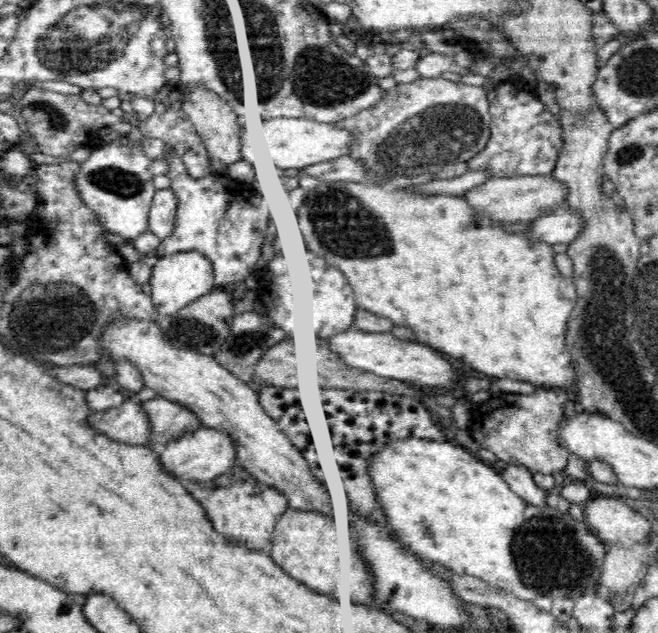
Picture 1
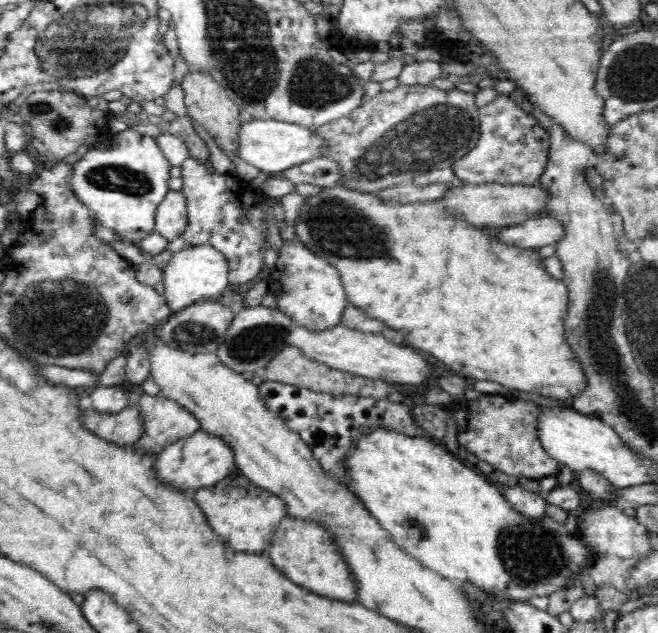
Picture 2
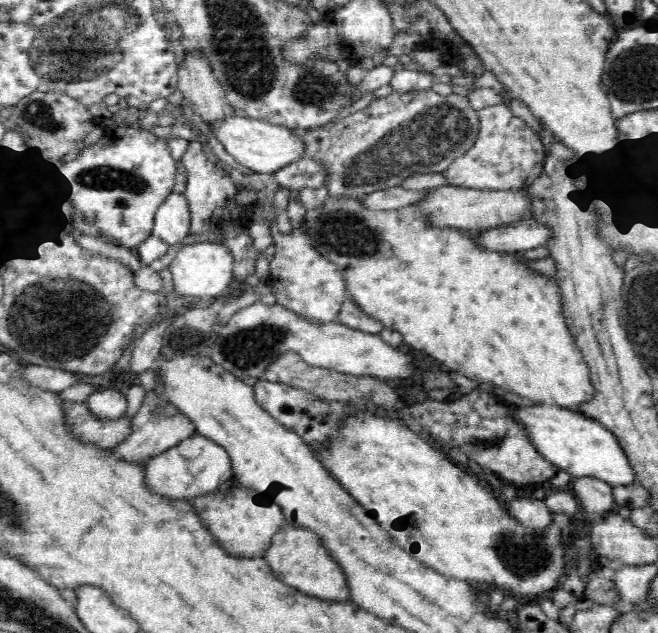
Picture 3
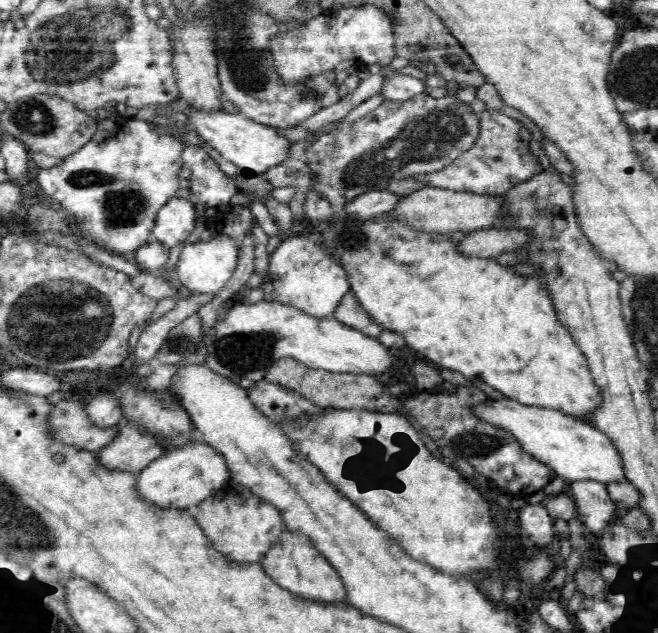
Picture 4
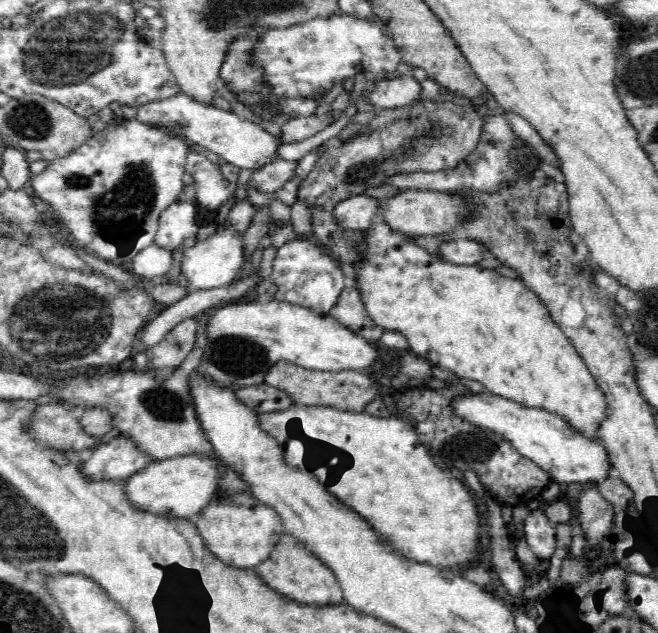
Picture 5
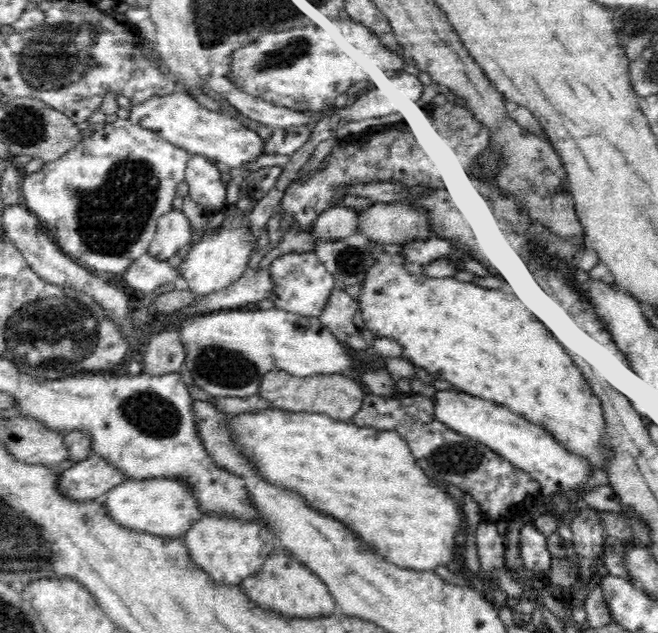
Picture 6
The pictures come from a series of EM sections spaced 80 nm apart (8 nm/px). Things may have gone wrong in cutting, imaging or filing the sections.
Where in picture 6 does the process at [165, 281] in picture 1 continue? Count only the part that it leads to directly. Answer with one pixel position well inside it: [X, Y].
[218, 262]

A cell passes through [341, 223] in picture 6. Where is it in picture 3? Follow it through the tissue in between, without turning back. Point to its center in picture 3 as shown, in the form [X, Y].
[395, 198]

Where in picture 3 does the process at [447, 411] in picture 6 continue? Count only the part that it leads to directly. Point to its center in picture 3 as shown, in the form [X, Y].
[584, 448]

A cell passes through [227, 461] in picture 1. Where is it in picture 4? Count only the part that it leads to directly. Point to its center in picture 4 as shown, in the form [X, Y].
[183, 478]

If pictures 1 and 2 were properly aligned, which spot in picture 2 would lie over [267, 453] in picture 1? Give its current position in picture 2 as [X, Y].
[272, 452]

